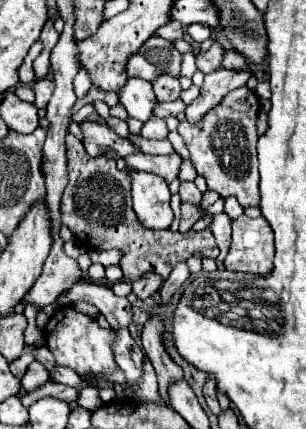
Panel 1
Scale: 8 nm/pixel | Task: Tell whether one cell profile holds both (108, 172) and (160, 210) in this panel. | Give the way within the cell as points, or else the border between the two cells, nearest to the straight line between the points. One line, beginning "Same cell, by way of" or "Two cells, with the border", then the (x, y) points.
Two cells, with the border (105, 156), (107, 159), (116, 161), (120, 171), (129, 174), (129, 178), (131, 178), (133, 208), (143, 226), (153, 230), (169, 229)

